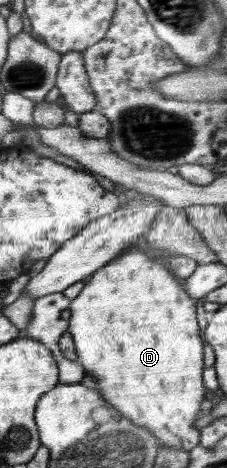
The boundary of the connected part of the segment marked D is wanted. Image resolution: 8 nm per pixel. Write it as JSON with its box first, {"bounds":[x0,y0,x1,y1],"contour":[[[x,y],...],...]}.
{"bounds":[68,246,206,451],"contour":[[[132,246],[132,248],[114,258],[108,265],[90,275],[86,284],[82,287],[81,293],[76,298],[73,298],[69,309],[71,317],[68,331],[72,334],[78,354],[77,362],[85,368],[86,375],[96,379],[96,382],[98,382],[97,391],[101,392],[102,396],[106,396],[106,400],[122,416],[130,418],[139,427],[147,428],[159,440],[162,447],[191,451],[194,447],[200,445],[201,442],[198,442],[198,438],[201,438],[201,436],[198,434],[198,430],[194,430],[194,420],[196,420],[196,416],[200,412],[200,402],[204,402],[204,394],[206,394],[204,380],[202,380],[202,372],[204,372],[202,346],[204,346],[204,342],[200,338],[200,328],[198,328],[198,322],[196,322],[194,300],[185,291],[185,288],[182,288],[182,284],[162,266],[162,262],[158,264],[152,262],[148,258],[148,254],[144,254],[144,250],[141,250],[138,246]]]}

